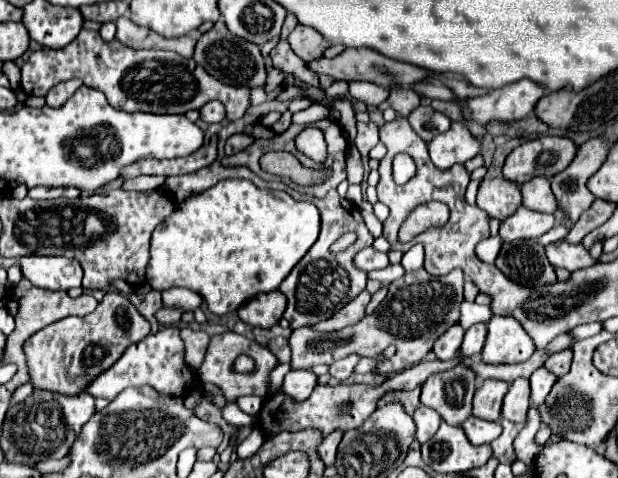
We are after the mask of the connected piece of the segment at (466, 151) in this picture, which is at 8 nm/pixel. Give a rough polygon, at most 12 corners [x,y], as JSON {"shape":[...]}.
{"shape":[[454,122],[430,144],[430,160],[448,170],[480,154],[480,142]]}

